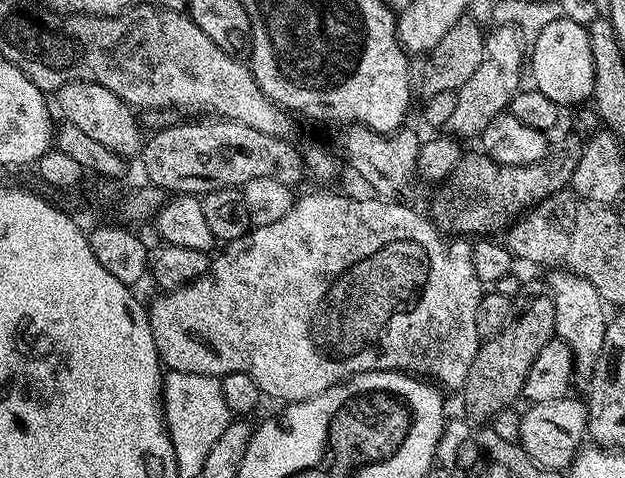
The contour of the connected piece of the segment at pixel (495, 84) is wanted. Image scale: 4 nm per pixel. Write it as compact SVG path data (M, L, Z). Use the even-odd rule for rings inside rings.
M500 24L494 29L497 30L489 29L484 39L482 64L478 64L470 80L466 80L466 84L462 84L462 88L456 91L458 104L450 115L447 129L460 140L479 139L486 124L490 124L494 116L505 113L511 107L514 96L522 89L520 73L526 70L525 35L515 25Z

